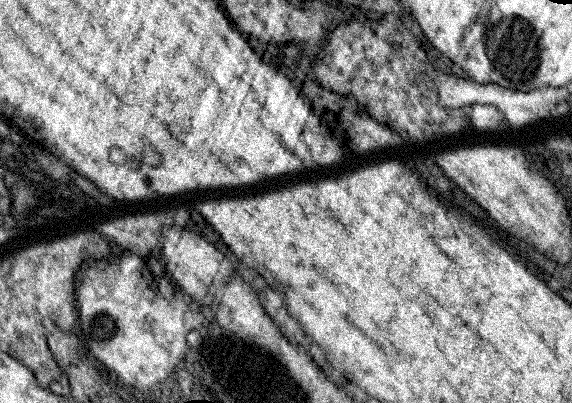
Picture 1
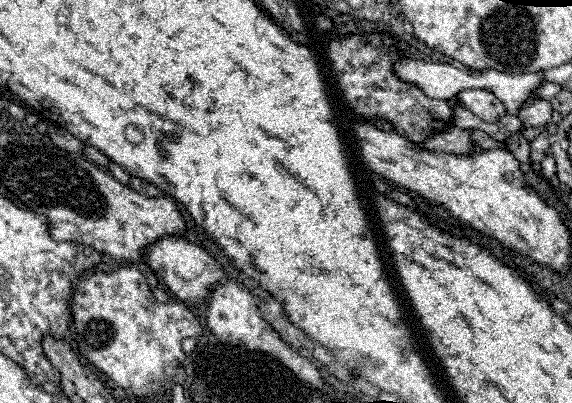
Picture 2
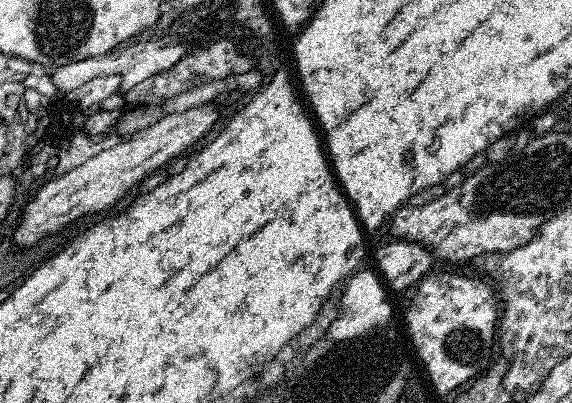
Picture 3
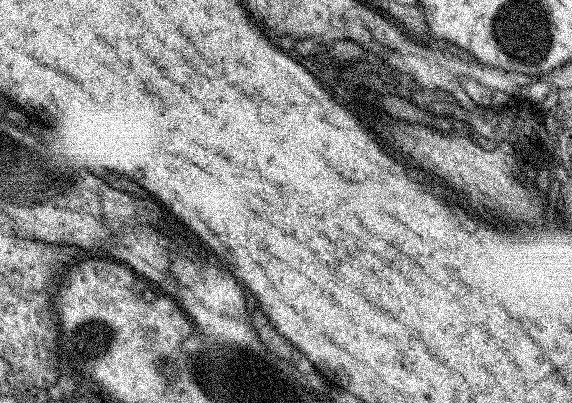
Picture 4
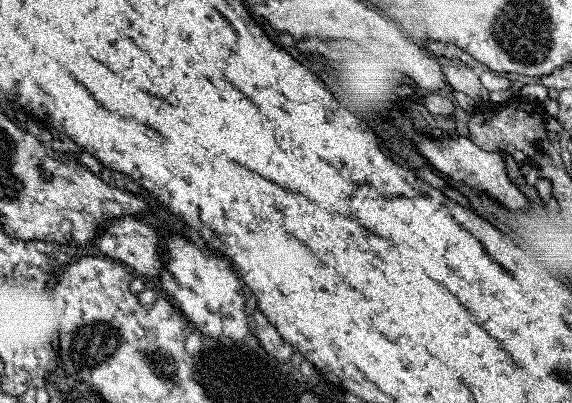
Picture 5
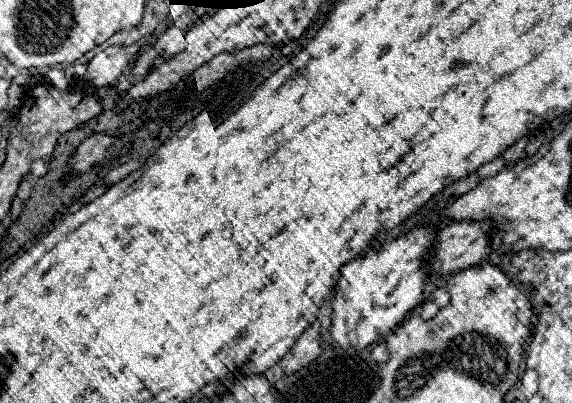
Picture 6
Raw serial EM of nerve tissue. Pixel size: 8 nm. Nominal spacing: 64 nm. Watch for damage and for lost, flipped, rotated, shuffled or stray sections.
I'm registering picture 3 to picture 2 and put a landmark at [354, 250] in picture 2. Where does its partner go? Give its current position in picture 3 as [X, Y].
[253, 255]

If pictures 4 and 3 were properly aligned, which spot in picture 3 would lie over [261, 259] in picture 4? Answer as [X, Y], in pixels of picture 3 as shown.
[324, 252]

